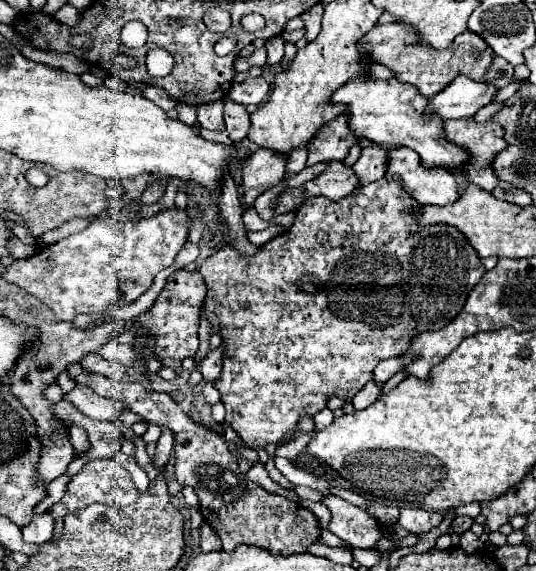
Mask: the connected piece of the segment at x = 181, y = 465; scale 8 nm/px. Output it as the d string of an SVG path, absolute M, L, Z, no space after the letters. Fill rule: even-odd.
M81 373L77 383L89 385L101 397L113 399L127 407L141 407L141 417L145 423L153 423L157 427L167 427L173 433L173 449L175 449L175 479L183 487L193 487L199 495L199 507L205 517L205 523L215 529L219 535L223 549L233 551L237 545L257 545L265 547L269 553L277 555L293 555L305 553L311 543L315 543L321 535L321 527L317 517L281 495L265 491L261 485L247 479L245 473L237 467L237 455L229 451L227 441L213 433L209 427L195 423L167 393L149 391L139 383L127 381L111 381L101 375Z

